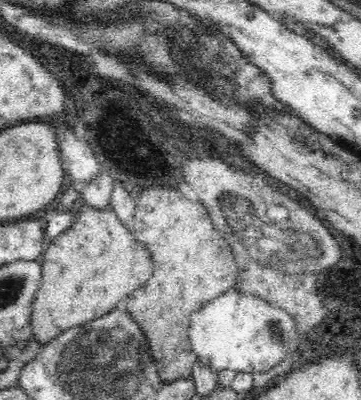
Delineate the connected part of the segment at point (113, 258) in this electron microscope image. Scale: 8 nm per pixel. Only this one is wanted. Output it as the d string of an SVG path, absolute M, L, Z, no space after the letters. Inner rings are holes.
M80 201L73 212L73 225L46 245L40 259L43 277L31 317L33 337L40 346L71 327L106 315L152 275L154 263L150 253L136 241L133 231L120 222L112 207L96 210Z

